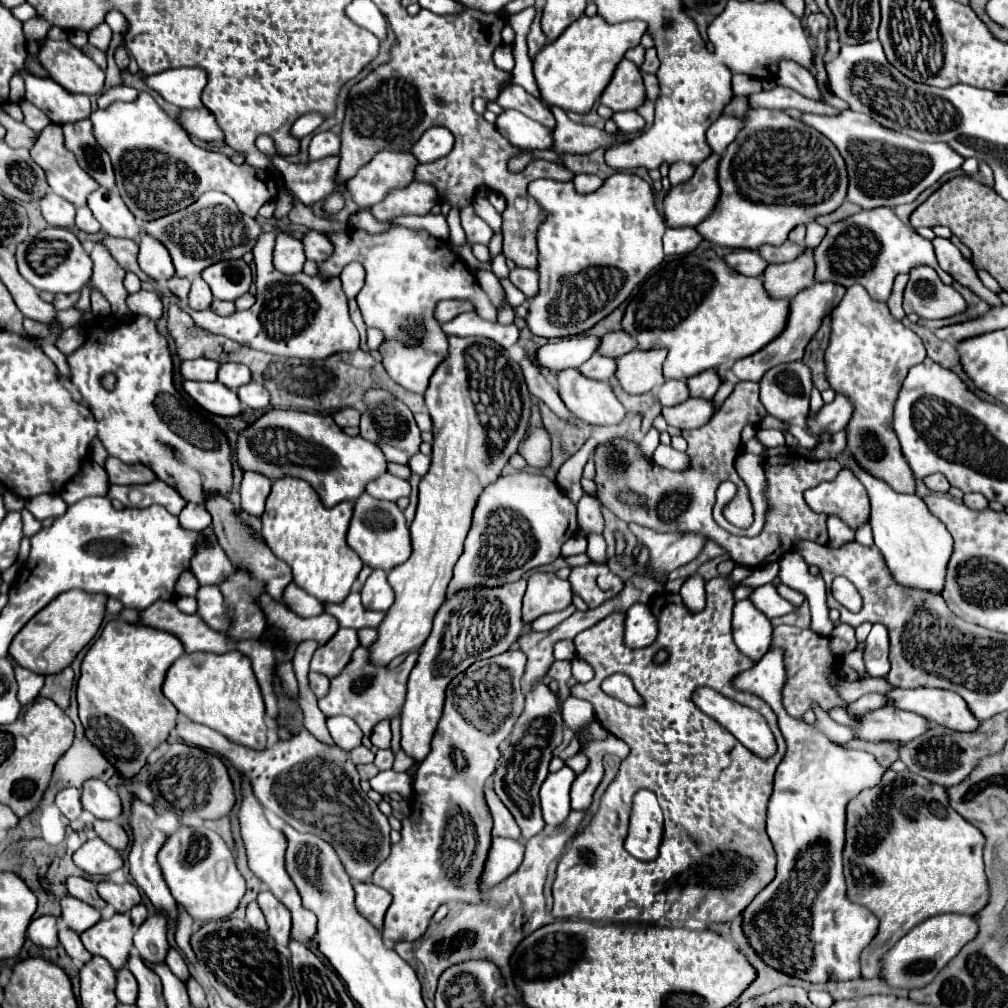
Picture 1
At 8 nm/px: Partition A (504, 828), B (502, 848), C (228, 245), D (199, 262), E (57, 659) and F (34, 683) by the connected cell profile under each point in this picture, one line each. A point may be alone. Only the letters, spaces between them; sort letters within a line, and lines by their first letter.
A
B
C D
E
F

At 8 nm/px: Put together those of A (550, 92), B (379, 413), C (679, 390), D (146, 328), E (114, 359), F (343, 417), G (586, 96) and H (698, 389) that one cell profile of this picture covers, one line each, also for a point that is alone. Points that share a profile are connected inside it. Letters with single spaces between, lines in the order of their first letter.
A G
B
C
D E
F
H

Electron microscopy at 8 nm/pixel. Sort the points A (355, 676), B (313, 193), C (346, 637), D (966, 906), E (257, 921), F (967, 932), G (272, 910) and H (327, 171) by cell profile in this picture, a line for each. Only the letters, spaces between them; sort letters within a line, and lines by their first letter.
A
B H
C
D
E
F
G

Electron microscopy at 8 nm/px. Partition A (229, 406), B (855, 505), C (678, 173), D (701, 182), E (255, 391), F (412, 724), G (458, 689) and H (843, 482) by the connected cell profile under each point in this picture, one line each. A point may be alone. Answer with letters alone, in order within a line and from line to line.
A
B H
C
D
E
F
G

